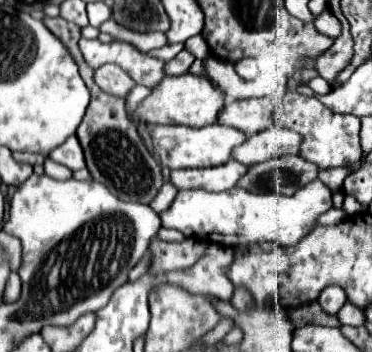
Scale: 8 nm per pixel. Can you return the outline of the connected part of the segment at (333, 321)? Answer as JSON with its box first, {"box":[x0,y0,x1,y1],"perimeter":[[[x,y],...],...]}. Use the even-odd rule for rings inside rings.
{"box":[289,301,339,329],"perimeter":[[[313,301],[309,305],[301,305],[297,309],[289,309],[289,319],[293,323],[293,329],[299,329],[299,327],[303,327],[307,323],[311,323],[311,325],[325,325],[325,327],[327,325],[329,327],[337,327],[339,325],[337,317],[335,315],[329,317],[327,313],[323,313],[323,309],[319,309],[317,301]]]}

